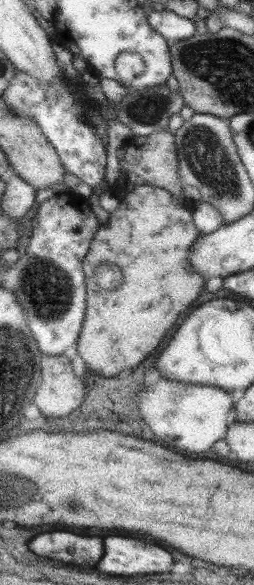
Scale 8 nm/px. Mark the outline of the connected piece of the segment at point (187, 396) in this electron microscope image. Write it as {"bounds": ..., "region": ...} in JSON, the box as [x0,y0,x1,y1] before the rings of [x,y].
{"bounds":[134,376,233,452],"region":[[[164,376],[159,377],[150,389],[143,389],[134,397],[138,412],[147,422],[149,430],[163,442],[173,442],[173,448],[187,452],[205,452],[226,435],[227,414],[233,410],[231,392],[216,386],[187,384]]]}

